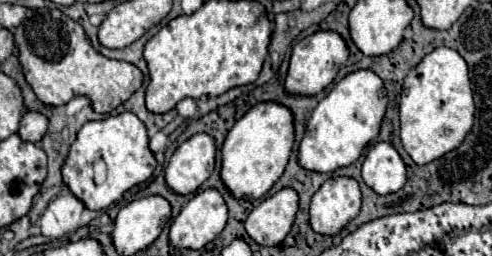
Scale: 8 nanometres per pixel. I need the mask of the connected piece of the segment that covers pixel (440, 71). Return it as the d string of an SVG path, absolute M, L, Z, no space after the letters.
M439 47L407 73L399 101L399 119L403 149L417 165L427 165L463 143L473 127L475 105L467 63L457 51Z

